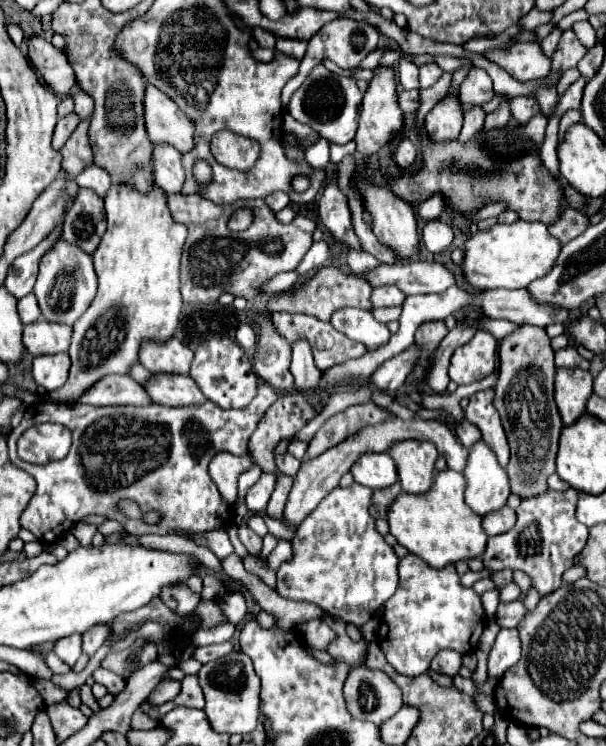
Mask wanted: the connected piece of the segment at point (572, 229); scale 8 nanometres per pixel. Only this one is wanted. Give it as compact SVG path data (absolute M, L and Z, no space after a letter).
M563 208L563 214L561 218L549 226L549 232L561 240L561 244L577 238L579 234L583 234L583 230L587 230L589 226L589 220L585 214L581 214L579 210L575 208Z

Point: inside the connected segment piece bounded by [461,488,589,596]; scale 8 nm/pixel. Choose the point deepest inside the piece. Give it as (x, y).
(544, 543)

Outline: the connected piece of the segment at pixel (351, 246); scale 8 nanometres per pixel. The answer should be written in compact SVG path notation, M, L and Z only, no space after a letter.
M335 180L329 182L323 190L323 196L319 200L319 216L337 242L347 246L347 250L361 250L359 238L355 238L353 226L349 224L351 214L347 206L347 196L339 192Z

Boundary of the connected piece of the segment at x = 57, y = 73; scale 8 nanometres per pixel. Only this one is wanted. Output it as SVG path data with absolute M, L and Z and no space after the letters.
M33 36L29 40L29 56L33 68L57 94L67 94L75 86L75 74L65 52L55 48L51 42Z

